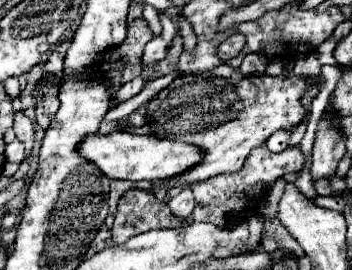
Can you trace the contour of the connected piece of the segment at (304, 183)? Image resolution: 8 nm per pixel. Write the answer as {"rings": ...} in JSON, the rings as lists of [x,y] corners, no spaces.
{"rings":[[[302,168],[302,174],[300,174],[300,178],[296,180],[296,184],[298,184],[298,188],[300,188],[306,196],[310,196],[310,198],[316,196],[314,184],[310,182],[310,168]]]}

